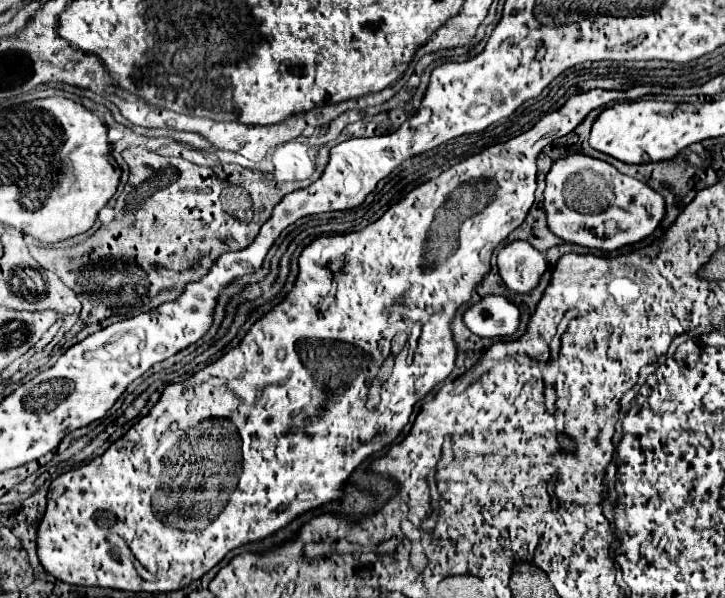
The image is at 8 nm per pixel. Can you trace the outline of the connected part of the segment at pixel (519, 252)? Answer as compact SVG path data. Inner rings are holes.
M513 241L502 247L497 254L497 266L507 289L531 293L545 269L543 263L537 267L537 259L545 259L545 255L525 241Z

